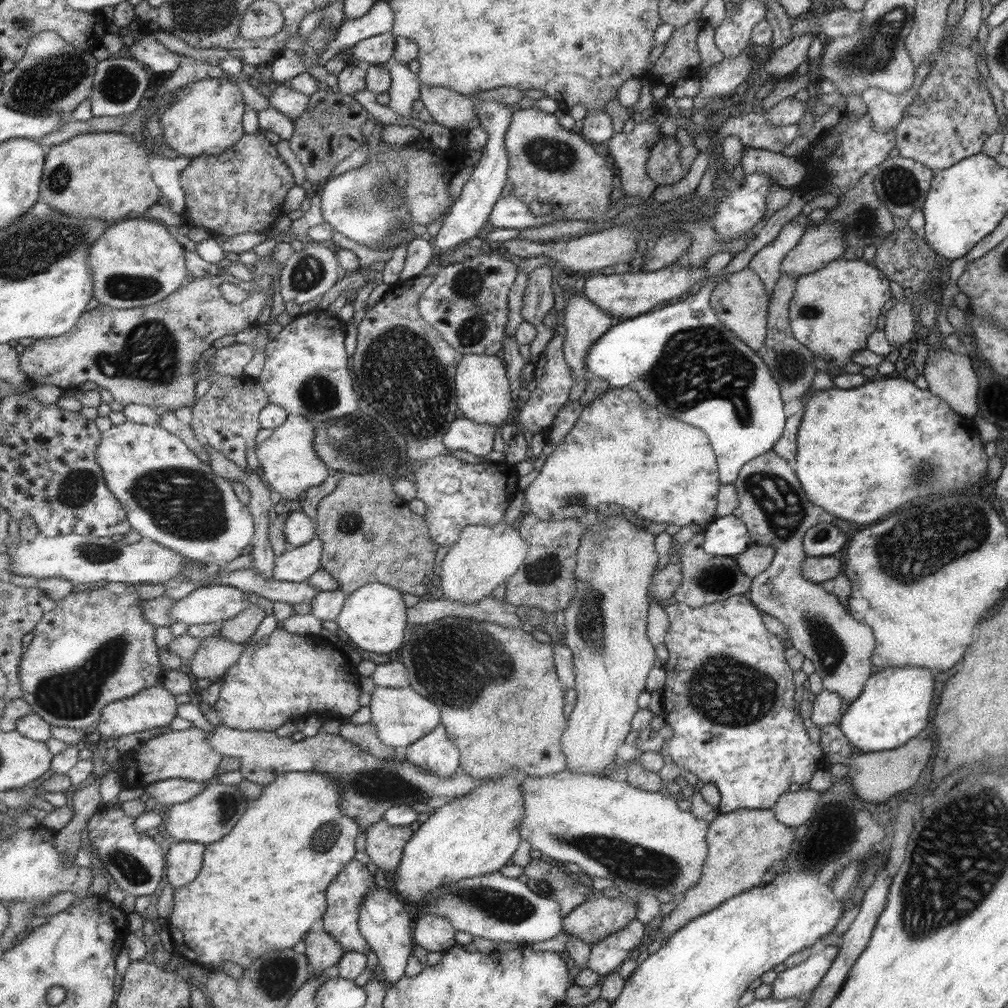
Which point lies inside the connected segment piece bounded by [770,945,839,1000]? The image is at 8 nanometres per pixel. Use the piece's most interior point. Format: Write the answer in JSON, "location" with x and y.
{"location":[801,980]}

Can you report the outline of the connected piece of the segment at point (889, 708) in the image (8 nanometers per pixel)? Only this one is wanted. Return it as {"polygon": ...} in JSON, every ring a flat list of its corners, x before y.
{"polygon":[[884,667,879,668,866,684,863,694,846,706,838,725,844,736,861,753,892,751,918,736,920,730,930,722,930,706,934,700,934,676,928,667]]}

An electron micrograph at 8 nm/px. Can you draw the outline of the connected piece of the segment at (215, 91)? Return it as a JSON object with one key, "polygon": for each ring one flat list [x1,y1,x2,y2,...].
{"polygon":[[206,78,176,91,176,99,159,113,164,143,178,157,219,156,244,137,244,98,237,84,228,78]]}

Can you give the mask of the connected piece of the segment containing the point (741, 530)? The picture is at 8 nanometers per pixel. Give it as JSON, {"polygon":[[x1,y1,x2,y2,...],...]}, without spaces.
{"polygon":[[734,514,718,517,704,527,703,549,710,555,738,557,750,546,750,531]]}

